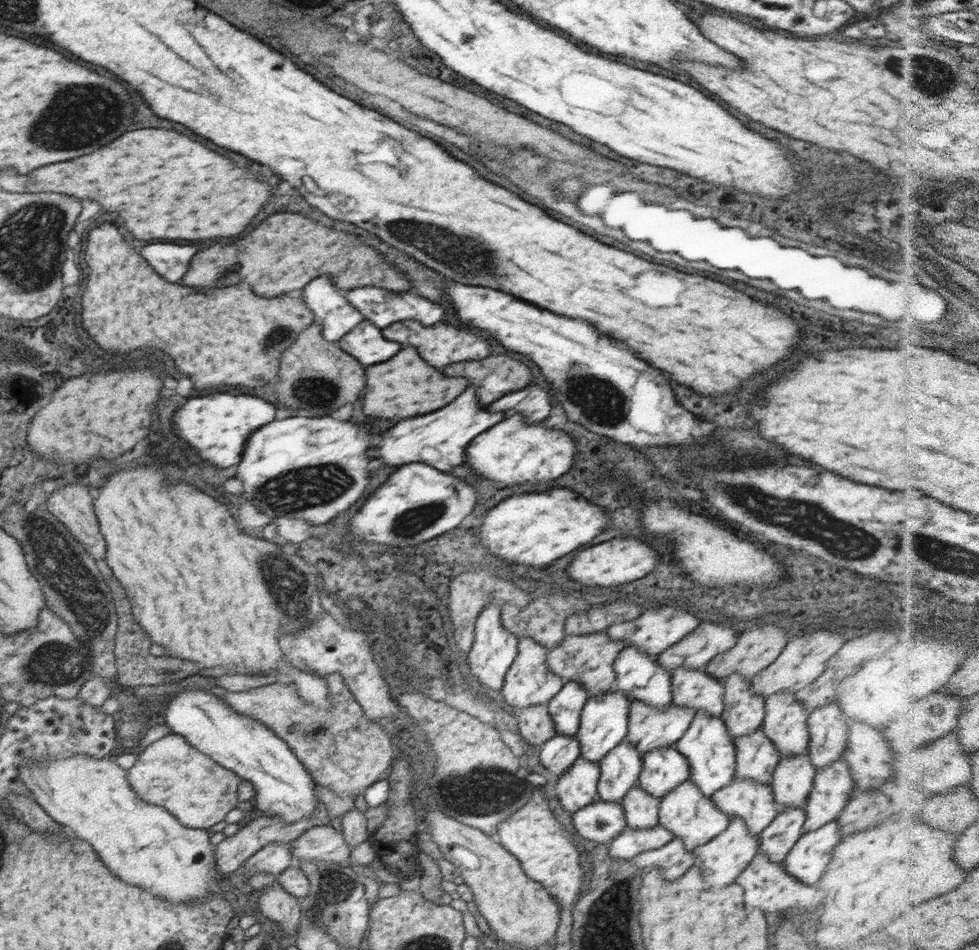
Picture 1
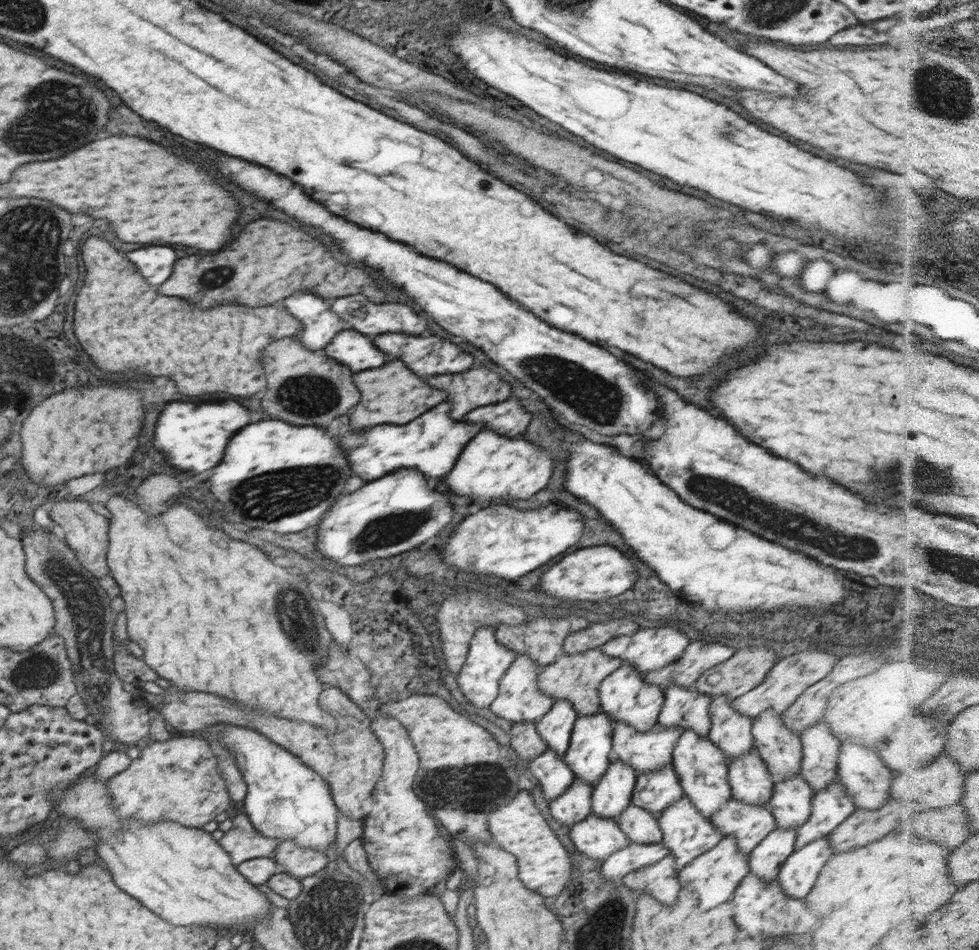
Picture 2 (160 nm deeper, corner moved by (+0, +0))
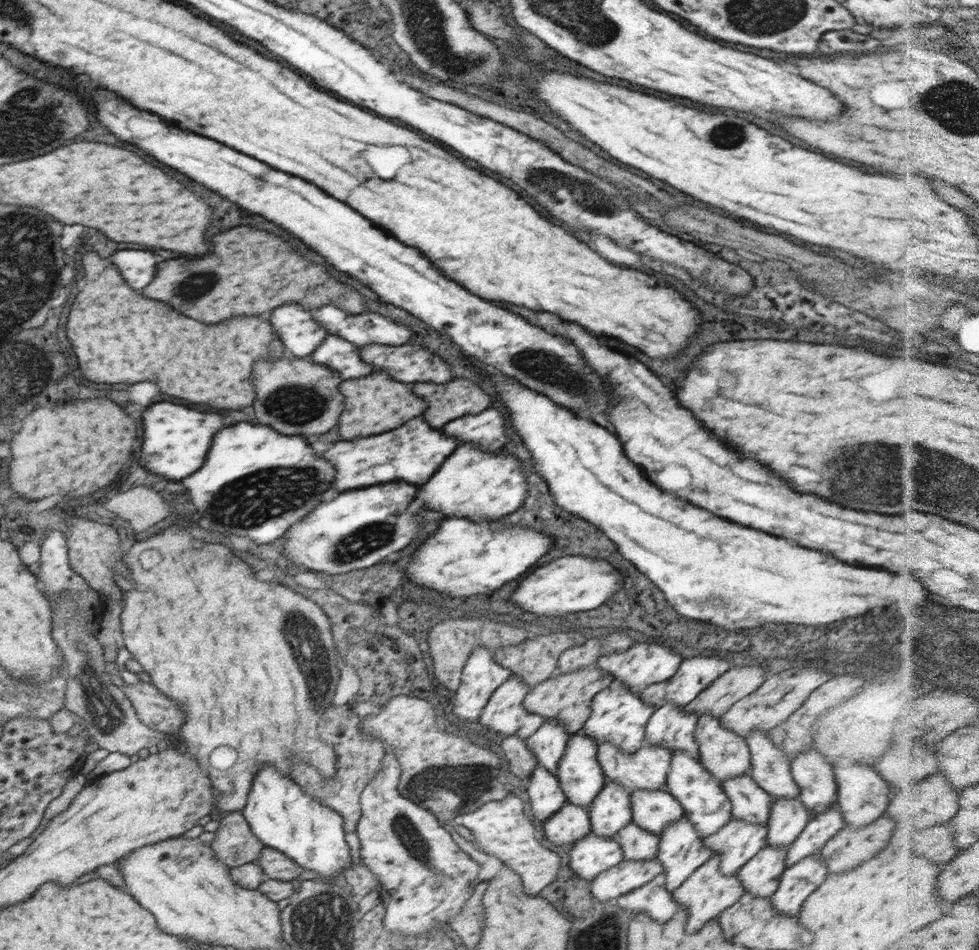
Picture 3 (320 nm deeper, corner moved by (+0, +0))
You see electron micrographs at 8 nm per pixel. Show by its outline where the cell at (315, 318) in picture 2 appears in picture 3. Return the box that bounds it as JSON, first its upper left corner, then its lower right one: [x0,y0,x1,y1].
[270,304,328,358]

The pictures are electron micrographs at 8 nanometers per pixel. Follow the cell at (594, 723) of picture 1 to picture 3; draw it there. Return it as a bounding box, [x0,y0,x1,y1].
[557,733,606,808]

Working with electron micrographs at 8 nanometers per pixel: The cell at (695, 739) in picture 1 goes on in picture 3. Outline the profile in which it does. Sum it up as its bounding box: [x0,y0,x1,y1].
[664,750,731,839]

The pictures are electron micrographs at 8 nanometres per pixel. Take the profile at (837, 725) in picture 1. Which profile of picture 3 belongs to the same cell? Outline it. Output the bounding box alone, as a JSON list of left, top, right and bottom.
[791,747,838,819]

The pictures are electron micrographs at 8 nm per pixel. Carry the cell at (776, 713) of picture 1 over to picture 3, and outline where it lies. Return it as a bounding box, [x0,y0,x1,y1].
[745,730,800,800]

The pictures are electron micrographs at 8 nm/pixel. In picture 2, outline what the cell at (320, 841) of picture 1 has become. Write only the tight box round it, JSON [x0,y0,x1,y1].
[272,840,329,879]

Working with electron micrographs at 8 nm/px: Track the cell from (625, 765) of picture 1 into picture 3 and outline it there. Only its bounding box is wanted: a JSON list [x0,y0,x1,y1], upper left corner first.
[587,782,632,837]

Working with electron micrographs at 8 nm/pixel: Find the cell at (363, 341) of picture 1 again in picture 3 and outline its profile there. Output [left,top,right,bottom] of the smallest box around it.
[308,335,374,381]

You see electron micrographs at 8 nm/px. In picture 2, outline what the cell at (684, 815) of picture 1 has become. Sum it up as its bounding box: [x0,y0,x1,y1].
[657,795,723,872]

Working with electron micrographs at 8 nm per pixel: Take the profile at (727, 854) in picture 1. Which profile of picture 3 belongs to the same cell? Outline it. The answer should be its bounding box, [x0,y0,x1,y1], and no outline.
[671,854,745,932]

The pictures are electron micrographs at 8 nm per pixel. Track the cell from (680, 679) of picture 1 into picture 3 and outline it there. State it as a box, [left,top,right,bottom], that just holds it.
[643,701,700,757]

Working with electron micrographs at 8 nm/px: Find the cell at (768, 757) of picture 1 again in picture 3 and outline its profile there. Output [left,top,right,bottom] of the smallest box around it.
[722,772,774,824]

